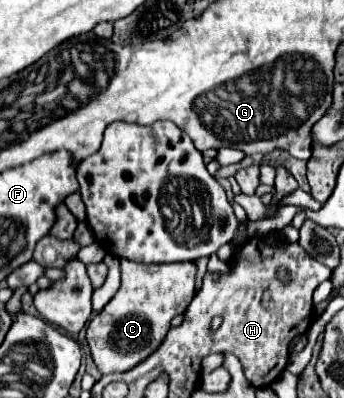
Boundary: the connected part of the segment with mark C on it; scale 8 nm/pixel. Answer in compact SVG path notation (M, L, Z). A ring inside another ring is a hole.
M121 259L119 291L115 293L113 301L109 301L109 305L105 305L105 309L91 319L87 327L87 343L91 347L95 365L103 375L131 369L133 365L141 363L143 357L149 357L157 345L161 345L165 333L171 327L171 319L183 313L195 297L195 271L195 263L145 265Z

